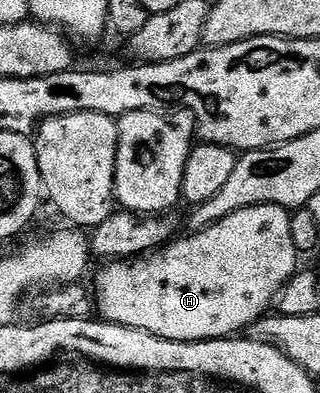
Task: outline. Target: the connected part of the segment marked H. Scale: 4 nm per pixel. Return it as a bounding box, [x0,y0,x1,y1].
[92,203,300,343]

